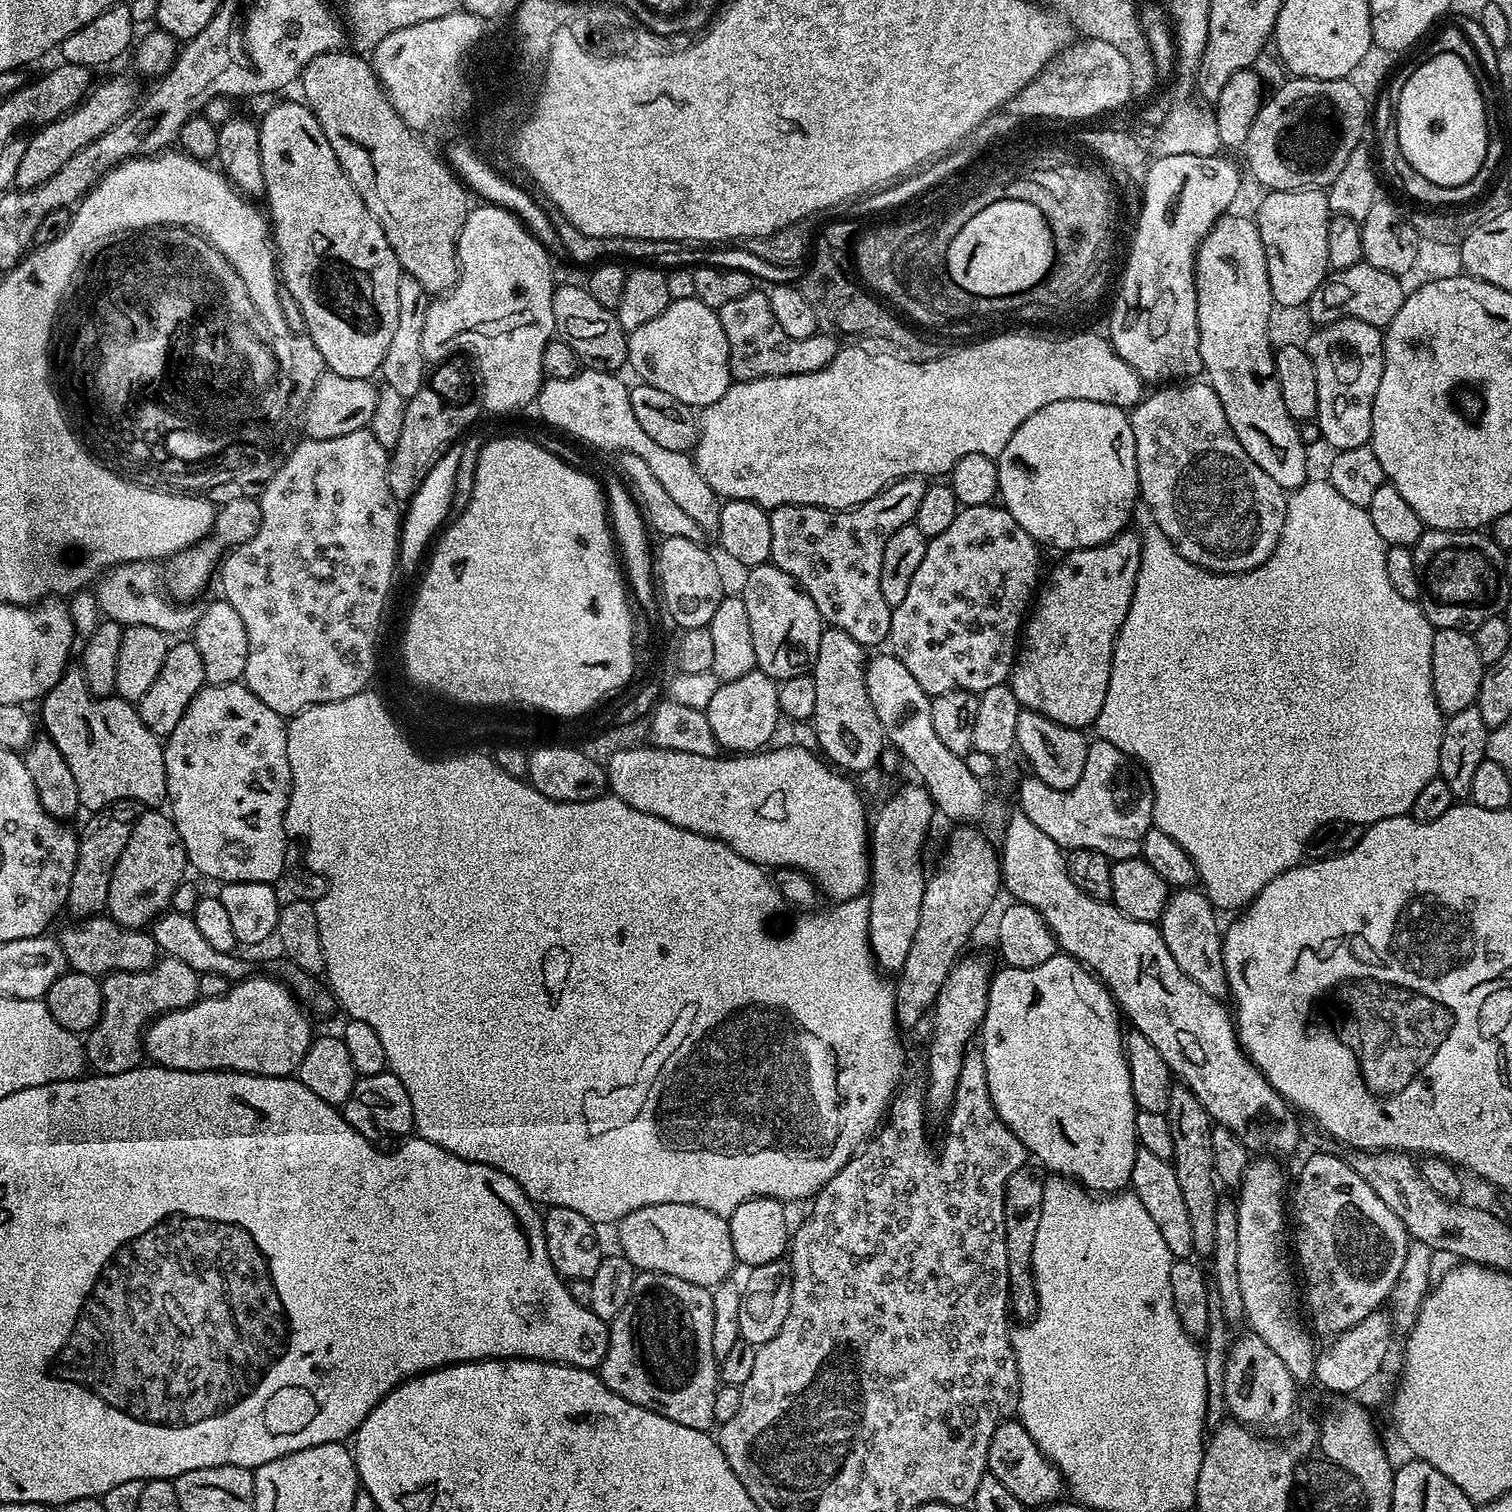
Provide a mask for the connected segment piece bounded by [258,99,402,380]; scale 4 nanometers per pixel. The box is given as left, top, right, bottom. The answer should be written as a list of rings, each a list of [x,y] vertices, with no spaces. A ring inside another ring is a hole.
[[[299,99],[296,100],[284,100],[281,104],[274,105],[264,117],[259,117],[258,120],[264,196],[266,201],[268,200],[266,212],[270,217],[271,227],[274,229],[274,247],[278,253],[278,276],[290,299],[298,302],[304,315],[306,334],[313,340],[314,346],[318,346],[318,354],[322,354],[325,369],[334,376],[366,380],[379,373],[382,358],[386,358],[386,350],[390,347],[390,338],[394,338],[394,330],[398,330],[398,282],[402,269],[390,242],[386,242],[386,234],[378,218],[374,218],[374,214],[366,210],[362,198],[358,198],[354,186],[346,178],[334,150],[330,150],[330,142],[326,142],[326,134],[322,134],[322,126],[318,118],[314,118],[307,104]]]

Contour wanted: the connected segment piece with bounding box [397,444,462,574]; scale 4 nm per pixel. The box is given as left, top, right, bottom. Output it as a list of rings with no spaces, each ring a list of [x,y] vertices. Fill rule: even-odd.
[[[458,444],[453,445],[435,463],[431,474],[423,480],[422,486],[415,492],[405,507],[401,519],[400,548],[397,552],[397,565],[401,573],[412,574],[416,570],[419,571],[433,538],[447,521],[446,516],[454,500],[456,482],[462,464],[462,450],[460,447],[461,445]]]

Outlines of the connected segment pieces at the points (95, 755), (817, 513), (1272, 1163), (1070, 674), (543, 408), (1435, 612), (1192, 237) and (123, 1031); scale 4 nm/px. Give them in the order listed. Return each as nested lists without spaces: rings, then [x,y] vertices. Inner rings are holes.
[[[79,670],[65,671],[64,677],[47,692],[39,701],[40,716],[38,712],[38,720],[44,723],[43,731],[49,740],[53,740],[58,746],[58,750],[62,754],[62,758],[66,758],[66,766],[70,766],[70,774],[74,774],[74,783],[78,785],[78,798],[80,799],[81,809],[87,810],[89,813],[99,812],[101,808],[106,808],[110,804],[116,804],[119,800],[135,800],[141,806],[160,806],[165,803],[168,787],[166,786],[166,766],[164,765],[164,746],[161,737],[152,733],[148,727],[142,722],[137,705],[131,700],[123,700],[121,696],[94,696],[88,691],[86,682],[84,681],[84,673]]]
[[[907,476],[904,480],[896,480],[874,498],[862,502],[856,508],[833,510],[815,508],[809,504],[787,504],[769,511],[770,518],[770,554],[771,563],[777,564],[790,578],[800,583],[800,589],[818,606],[818,614],[825,625],[841,628],[850,634],[859,644],[884,644],[888,639],[893,608],[882,598],[882,550],[886,550],[886,542],[890,542],[890,534],[894,530],[902,530],[902,526],[913,523],[918,510],[918,502],[922,502],[926,484],[919,476]]]
[[[1256,1158],[1244,1171],[1244,1179],[1240,1181],[1236,1213],[1238,1214],[1238,1279],[1242,1285],[1242,1306],[1244,1320],[1251,1331],[1290,1370],[1297,1382],[1311,1381],[1316,1375],[1316,1357],[1318,1348],[1312,1345],[1313,1333],[1304,1329],[1300,1321],[1300,1312],[1296,1309],[1296,1280],[1292,1277],[1294,1264],[1290,1259],[1290,1244],[1284,1241],[1284,1172],[1280,1169],[1281,1161],[1276,1158]]]
[[[1125,530],[1120,535],[1115,536],[1110,542],[1099,544],[1093,548],[1079,548],[1073,552],[1061,555],[1061,560],[1052,568],[1052,573],[1048,576],[1048,581],[1039,585],[1034,596],[1034,603],[1030,608],[1030,615],[1022,629],[1022,643],[1019,645],[1016,661],[1012,664],[1012,675],[1010,677],[1010,687],[1014,690],[1014,698],[1018,698],[1021,709],[1042,714],[1052,721],[1058,722],[1067,728],[1085,729],[1091,727],[1098,714],[1102,710],[1102,702],[1106,702],[1106,690],[1110,686],[1110,666],[1112,665],[1112,655],[1116,645],[1116,635],[1120,633],[1122,622],[1126,622],[1126,614],[1130,610],[1130,602],[1134,594],[1134,586],[1138,578],[1138,566],[1140,565],[1140,538],[1135,531]]]
[[[581,370],[574,378],[545,379],[540,385],[540,392],[534,401],[534,408],[552,428],[560,432],[569,432],[596,448],[609,448],[613,454],[623,451],[632,452],[646,466],[650,466],[650,474],[662,482],[662,487],[674,503],[684,513],[690,514],[698,526],[702,526],[705,537],[718,534],[718,523],[721,518],[721,499],[714,490],[710,490],[710,482],[702,478],[695,459],[688,452],[666,450],[666,446],[658,446],[654,438],[649,438],[646,430],[638,426],[638,418],[634,418],[634,410],[630,406],[630,388],[620,381],[619,375],[607,370]]]
[[[1428,528],[1411,547],[1414,558],[1414,570],[1420,583],[1420,599],[1418,601],[1424,609],[1426,618],[1433,629],[1463,628],[1475,630],[1486,622],[1486,618],[1501,615],[1510,598],[1510,586],[1506,582],[1506,566],[1504,565],[1505,549],[1499,548],[1492,541],[1491,535],[1480,530],[1471,532],[1451,532]]]
[[[1198,154],[1157,155],[1149,163],[1142,185],[1142,203],[1136,220],[1136,233],[1132,236],[1132,249],[1120,276],[1120,289],[1108,316],[1106,335],[1112,348],[1139,374],[1148,386],[1165,382],[1184,382],[1204,372],[1198,334],[1198,302],[1196,301],[1196,250],[1205,234],[1236,200],[1240,192],[1240,172],[1224,154],[1199,156]]]
[[[164,956],[141,972],[109,972],[103,977],[102,1010],[98,1022],[83,1041],[86,1064],[93,1073],[109,1076],[141,1067],[145,1055],[144,1034],[149,1024],[164,1012],[185,1008],[201,999],[200,976],[186,962]]]

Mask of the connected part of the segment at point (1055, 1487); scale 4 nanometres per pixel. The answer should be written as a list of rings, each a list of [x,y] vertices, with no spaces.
[[[1019,1419],[1001,1420],[990,1438],[988,1451],[988,1472],[1024,1504],[1025,1509],[1043,1509],[1046,1504],[1054,1504],[1066,1492],[1066,1481],[1059,1470],[1038,1450],[1034,1438],[1021,1426]]]

